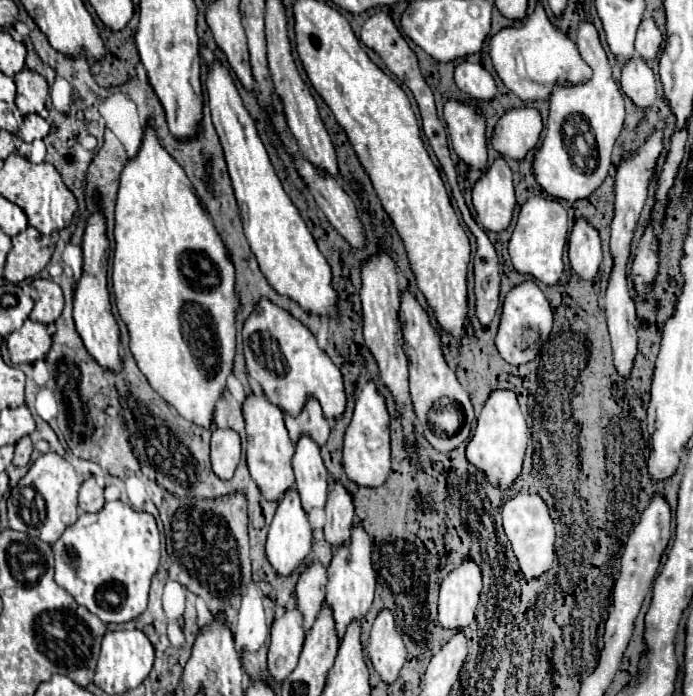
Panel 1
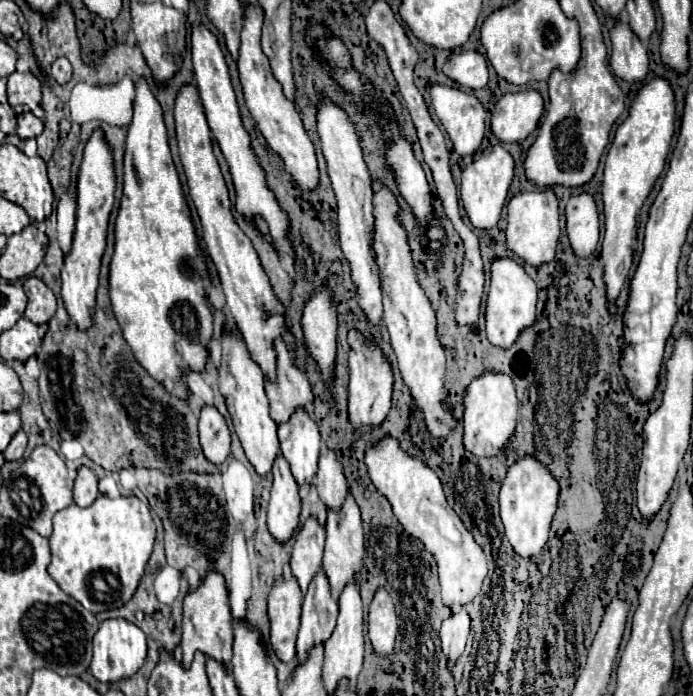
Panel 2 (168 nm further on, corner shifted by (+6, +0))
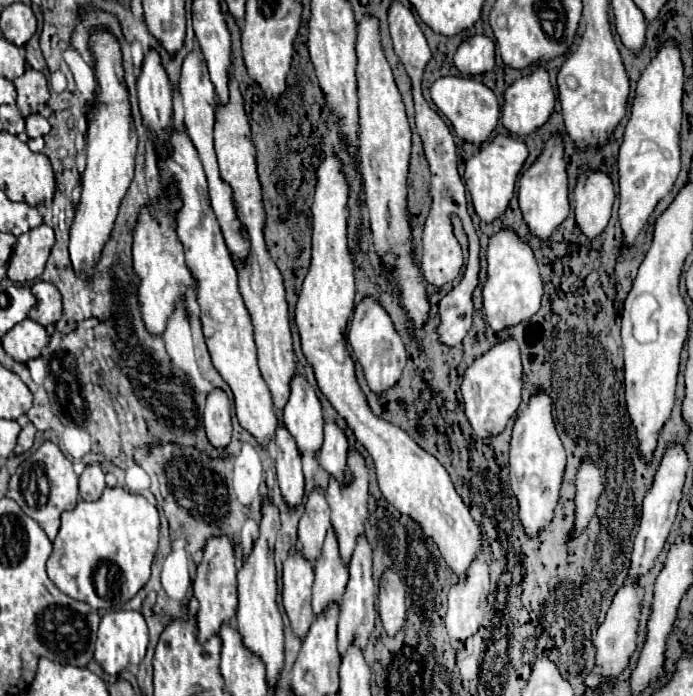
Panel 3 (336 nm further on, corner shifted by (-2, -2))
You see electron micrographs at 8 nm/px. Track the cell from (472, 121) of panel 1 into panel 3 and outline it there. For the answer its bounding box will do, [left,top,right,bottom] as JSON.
[430,77,500,143]

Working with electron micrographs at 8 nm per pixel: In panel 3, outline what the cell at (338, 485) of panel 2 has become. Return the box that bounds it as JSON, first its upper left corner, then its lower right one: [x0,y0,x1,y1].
[318,421,348,481]

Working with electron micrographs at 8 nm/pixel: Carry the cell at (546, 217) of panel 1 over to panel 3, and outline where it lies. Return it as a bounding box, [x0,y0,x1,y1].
[518,135,568,239]

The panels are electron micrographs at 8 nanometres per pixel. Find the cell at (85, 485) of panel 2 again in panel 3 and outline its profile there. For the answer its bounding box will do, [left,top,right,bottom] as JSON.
[80,465,104,501]

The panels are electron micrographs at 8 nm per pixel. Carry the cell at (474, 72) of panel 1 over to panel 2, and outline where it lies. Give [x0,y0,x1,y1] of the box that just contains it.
[444,51,488,89]

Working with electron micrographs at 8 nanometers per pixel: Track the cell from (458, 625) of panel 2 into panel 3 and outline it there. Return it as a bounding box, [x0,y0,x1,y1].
[446,533,492,641]

